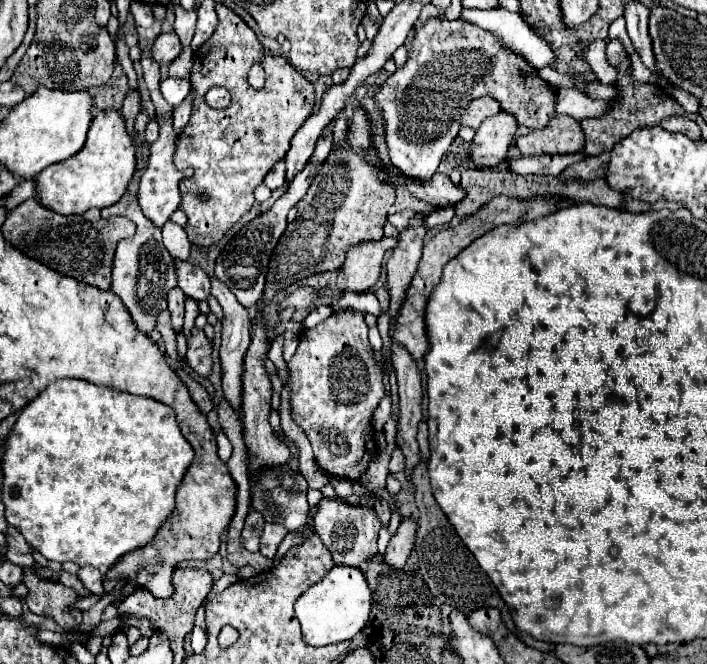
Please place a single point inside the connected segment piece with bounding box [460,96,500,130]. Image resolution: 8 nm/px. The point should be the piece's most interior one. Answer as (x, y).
(481, 108)

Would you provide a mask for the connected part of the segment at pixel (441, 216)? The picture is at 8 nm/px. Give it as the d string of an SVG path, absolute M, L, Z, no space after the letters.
M454 207L438 208L434 213L426 217L425 223L428 229L438 225L448 224L455 216Z

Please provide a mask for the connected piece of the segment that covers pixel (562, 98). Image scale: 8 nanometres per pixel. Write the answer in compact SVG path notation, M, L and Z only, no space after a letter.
M576 88L558 90L556 98L556 114L568 114L574 120L582 122L586 118L602 118L612 108L610 100L592 100Z

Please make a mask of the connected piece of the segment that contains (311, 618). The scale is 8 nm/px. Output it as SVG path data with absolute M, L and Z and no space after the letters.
M334 566L320 582L310 586L294 604L296 618L302 628L302 638L310 646L328 646L352 640L366 624L372 612L372 592L366 576L358 568Z

